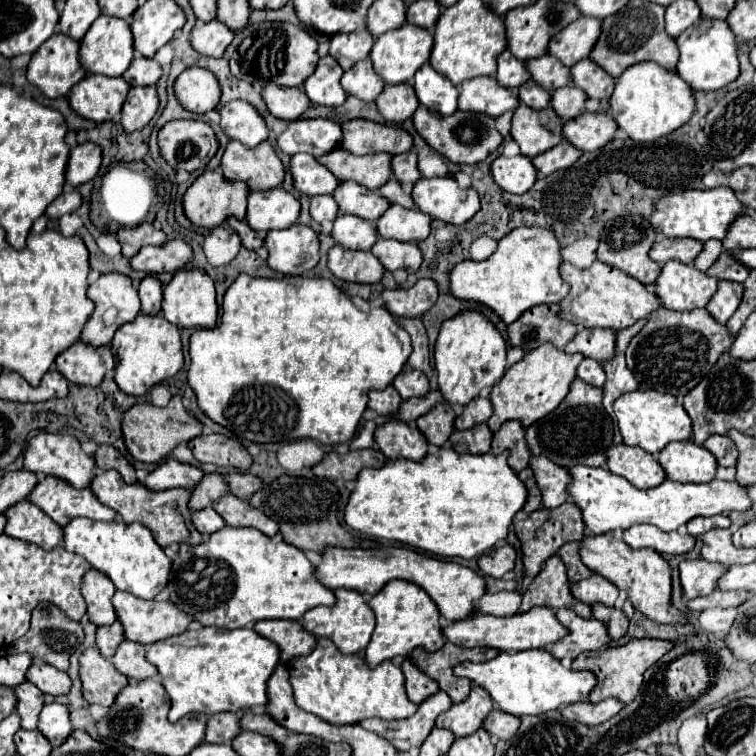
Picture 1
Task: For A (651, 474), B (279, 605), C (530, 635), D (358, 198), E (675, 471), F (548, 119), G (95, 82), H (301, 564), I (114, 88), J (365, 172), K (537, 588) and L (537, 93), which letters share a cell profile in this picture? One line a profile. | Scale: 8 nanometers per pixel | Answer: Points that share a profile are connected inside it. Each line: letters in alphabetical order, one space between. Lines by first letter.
A
B H
C
D
E
F
G I
J
K
L

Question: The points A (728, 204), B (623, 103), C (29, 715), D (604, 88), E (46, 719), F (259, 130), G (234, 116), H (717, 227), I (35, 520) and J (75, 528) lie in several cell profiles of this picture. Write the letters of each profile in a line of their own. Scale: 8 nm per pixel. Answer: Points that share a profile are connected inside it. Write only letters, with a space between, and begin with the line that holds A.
A H
B
C
D
E
F G
I
J

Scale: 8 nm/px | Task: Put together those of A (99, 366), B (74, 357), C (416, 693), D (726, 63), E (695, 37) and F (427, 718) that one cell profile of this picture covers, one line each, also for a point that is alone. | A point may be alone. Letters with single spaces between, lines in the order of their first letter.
A B
C
D E
F

